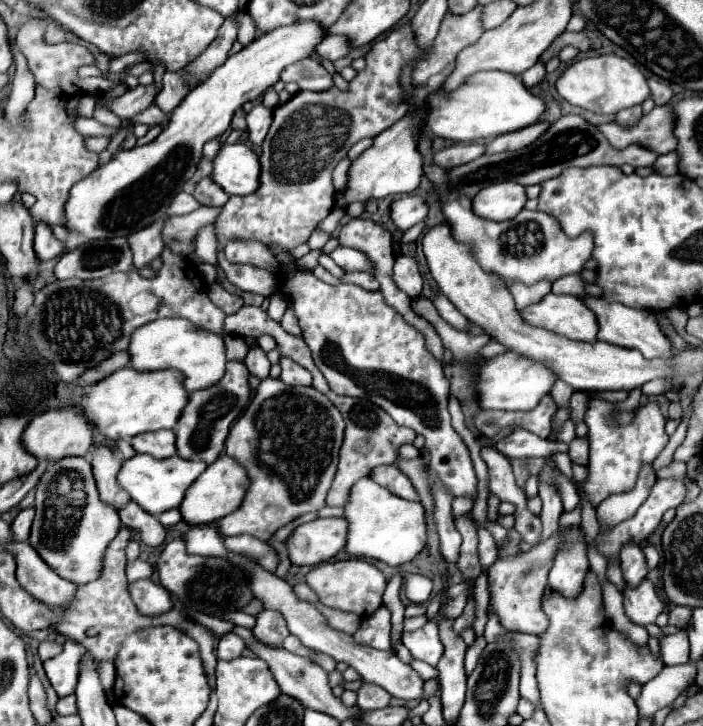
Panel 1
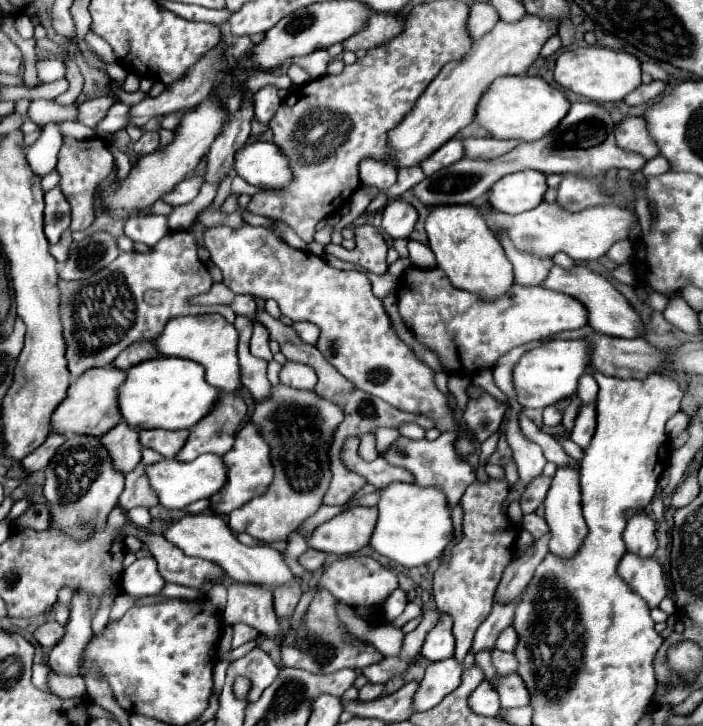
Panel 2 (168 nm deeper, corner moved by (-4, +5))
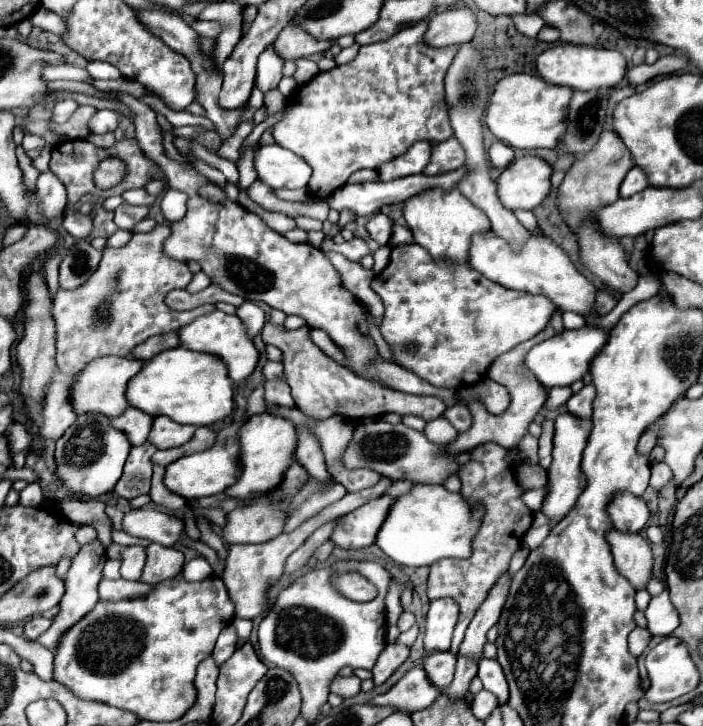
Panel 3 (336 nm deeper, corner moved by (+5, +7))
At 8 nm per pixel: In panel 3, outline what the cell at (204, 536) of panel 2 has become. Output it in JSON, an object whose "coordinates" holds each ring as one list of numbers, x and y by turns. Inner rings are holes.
{"coordinates":[[149,507,129,509,123,515,121,527,125,533,141,539,149,539,161,545,175,545,181,537,181,531,185,529,183,521,167,515,163,511,155,511]]}

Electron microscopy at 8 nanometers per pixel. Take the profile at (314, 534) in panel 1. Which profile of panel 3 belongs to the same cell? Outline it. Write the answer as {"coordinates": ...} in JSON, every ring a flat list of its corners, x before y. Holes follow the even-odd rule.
{"coordinates":[[383,495,341,517,331,535,333,543,343,549,359,549,373,545,377,531,381,529,381,523,389,513,389,503,393,503,393,497]]}

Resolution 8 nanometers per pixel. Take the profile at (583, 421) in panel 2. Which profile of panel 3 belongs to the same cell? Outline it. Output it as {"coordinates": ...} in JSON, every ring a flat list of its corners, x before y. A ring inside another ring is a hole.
{"coordinates":[[593,383,585,385,579,393,573,393,567,401,567,409,569,413,581,417,581,419,589,419,591,417,591,403,595,399,595,387]]}

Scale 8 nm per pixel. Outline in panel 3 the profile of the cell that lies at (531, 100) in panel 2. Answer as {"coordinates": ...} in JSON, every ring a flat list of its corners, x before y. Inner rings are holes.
{"coordinates":[[517,73,497,81,493,95,489,99,485,123,491,133,505,145,515,149,555,149,565,135,565,115,571,101,573,89,563,85,551,85,541,77]]}

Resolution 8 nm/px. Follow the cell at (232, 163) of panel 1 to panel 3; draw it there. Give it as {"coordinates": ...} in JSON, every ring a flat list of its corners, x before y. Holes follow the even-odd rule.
{"coordinates":[[265,145,255,155,255,169,259,179,271,189,301,189,301,187,277,187,277,185,305,185,311,179,311,167,305,159,297,157,289,149]]}

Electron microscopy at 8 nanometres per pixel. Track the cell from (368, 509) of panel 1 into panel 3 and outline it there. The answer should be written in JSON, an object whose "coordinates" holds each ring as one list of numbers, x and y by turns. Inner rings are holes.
{"coordinates":[[415,485,407,495,395,499,375,543,385,555,389,555,399,565,419,567,419,565,433,565,435,561,445,557,465,559,471,555,471,541,473,535,477,533,477,527,481,525,481,515,483,515,481,503,471,507,471,503,463,499,461,493,451,493,443,485]]}

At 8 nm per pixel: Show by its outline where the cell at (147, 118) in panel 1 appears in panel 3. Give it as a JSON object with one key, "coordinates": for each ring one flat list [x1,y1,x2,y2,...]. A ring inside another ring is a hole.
{"coordinates":[[81,105,67,123,63,125,57,125,57,123,51,123,49,129,57,135,67,135,69,139,85,139,89,135,87,131,87,123,89,119,93,117,95,113,95,107,89,107,89,105]]}

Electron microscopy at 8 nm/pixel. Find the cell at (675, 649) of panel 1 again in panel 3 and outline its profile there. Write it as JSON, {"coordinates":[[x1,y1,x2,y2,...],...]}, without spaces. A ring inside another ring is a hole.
{"coordinates":[[665,589,661,597,651,597,651,605,648,605,645,615,647,615,647,628,653,636,665,636,672,633,679,625,679,615,671,601,669,601,669,591]]}

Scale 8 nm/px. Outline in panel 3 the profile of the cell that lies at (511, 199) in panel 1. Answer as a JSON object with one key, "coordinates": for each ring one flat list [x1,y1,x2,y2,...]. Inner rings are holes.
{"coordinates":[[521,157,509,163,509,167,497,179,497,193,505,207,535,209,551,191,551,165,539,157]]}

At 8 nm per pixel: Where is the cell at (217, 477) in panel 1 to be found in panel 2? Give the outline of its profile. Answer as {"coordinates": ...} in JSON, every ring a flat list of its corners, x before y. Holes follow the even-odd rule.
{"coordinates":[[248,423,244,429,240,429,234,437,234,445,230,449,230,453,226,453,222,457,224,465,226,465,226,483,224,487,214,493,210,497,210,509,214,513,220,513,220,515,228,515,230,511,242,507,244,503,248,503,250,499,258,497,262,491,266,491,266,487,270,485,272,481,272,475,274,475,274,469,272,469,272,463,270,463,270,449,268,445,262,441,258,429]]}

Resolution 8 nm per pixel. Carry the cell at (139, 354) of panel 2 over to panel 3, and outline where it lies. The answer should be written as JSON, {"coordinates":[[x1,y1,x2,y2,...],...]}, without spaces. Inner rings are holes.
{"coordinates":[[171,331,171,333,165,333,165,335,155,335,155,337,149,337,145,343,137,345,133,349,133,357,143,359,143,361,149,361,157,353,167,351,167,349,173,349,173,347,179,347,179,345,181,345,181,341,177,339,177,331]]}

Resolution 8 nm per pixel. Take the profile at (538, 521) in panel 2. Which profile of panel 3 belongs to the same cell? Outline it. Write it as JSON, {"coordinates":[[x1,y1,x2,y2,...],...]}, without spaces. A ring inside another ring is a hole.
{"coordinates":[[543,525,543,527,531,527,531,529,527,531,527,535,525,535,527,547,529,547,529,549,537,549,537,547,543,543,543,539,549,535,549,531,551,531,549,525]]}

